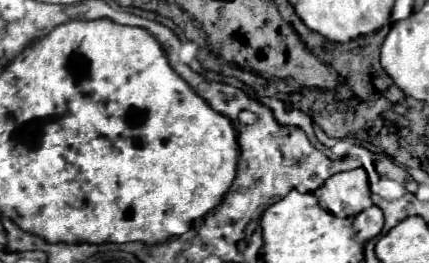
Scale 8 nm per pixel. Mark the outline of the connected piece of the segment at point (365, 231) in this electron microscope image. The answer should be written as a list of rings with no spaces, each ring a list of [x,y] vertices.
[[[375,205],[361,211],[355,217],[353,231],[355,231],[355,241],[357,243],[367,243],[369,239],[377,237],[381,233],[381,229],[383,229],[383,211]]]

